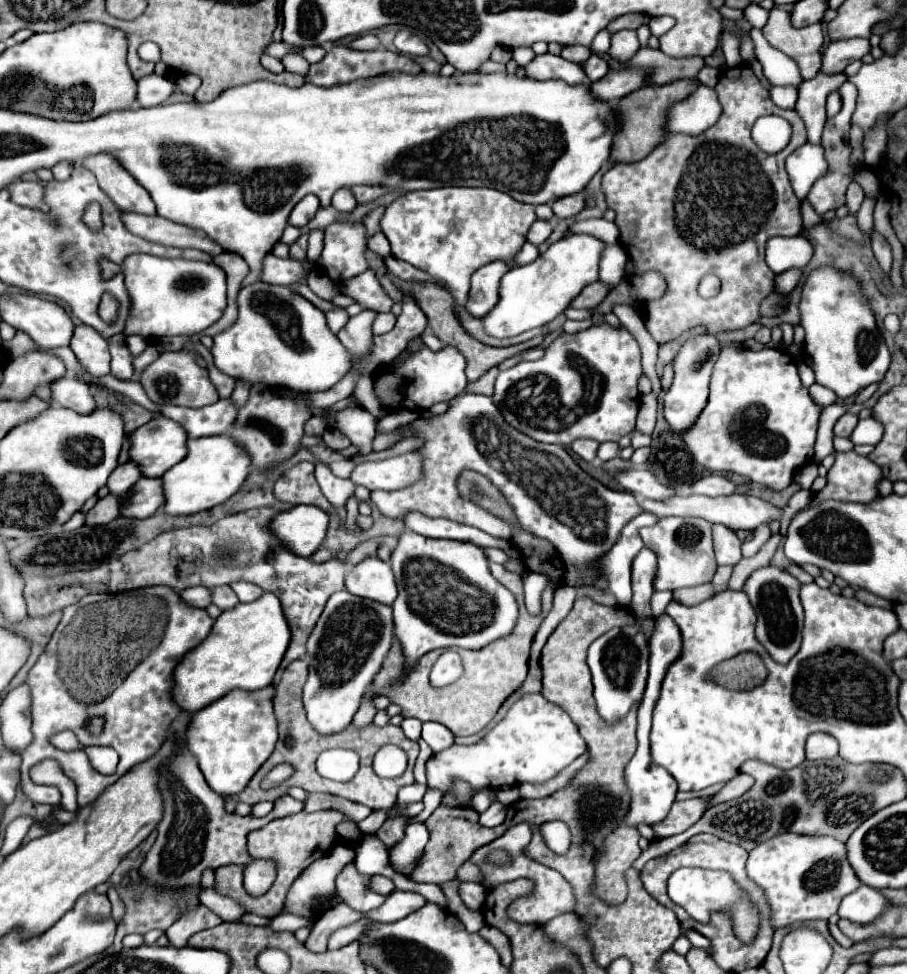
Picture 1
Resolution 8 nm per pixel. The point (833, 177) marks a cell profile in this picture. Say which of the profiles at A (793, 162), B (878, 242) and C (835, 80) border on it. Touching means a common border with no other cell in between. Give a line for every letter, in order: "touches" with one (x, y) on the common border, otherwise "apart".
A: touches (826, 171)
B: apart
C: touches (823, 130)

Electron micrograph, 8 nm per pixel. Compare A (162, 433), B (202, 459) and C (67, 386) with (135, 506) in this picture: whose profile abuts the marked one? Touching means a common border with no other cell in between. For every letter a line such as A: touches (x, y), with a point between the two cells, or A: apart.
A: touches (152, 477)
B: touches (164, 493)
C: apart

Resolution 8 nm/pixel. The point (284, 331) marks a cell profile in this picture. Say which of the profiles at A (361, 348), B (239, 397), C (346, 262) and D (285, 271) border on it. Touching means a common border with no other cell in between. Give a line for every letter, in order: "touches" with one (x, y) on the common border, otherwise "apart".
A: touches (344, 346)
B: touches (244, 380)
C: apart
D: touches (275, 284)

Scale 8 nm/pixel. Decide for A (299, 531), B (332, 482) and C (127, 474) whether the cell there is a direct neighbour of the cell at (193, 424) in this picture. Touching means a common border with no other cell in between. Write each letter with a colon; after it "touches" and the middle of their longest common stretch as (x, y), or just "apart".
A: apart
B: apart
C: apart

